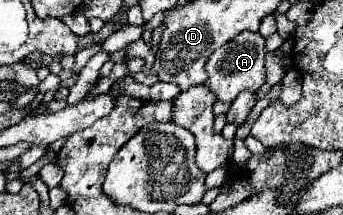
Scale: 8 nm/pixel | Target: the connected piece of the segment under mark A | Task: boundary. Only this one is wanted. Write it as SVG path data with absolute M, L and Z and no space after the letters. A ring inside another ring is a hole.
M241 32L231 42L217 48L205 64L209 74L207 84L217 100L233 102L243 90L259 90L265 82L265 54L265 38L259 32Z

